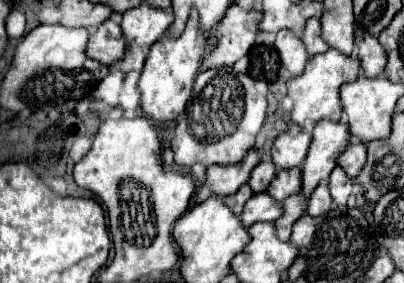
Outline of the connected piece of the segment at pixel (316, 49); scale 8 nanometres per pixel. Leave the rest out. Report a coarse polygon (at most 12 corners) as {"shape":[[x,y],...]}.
{"shape":[[308,19],[302,33],[308,55],[328,51],[320,19]]}

